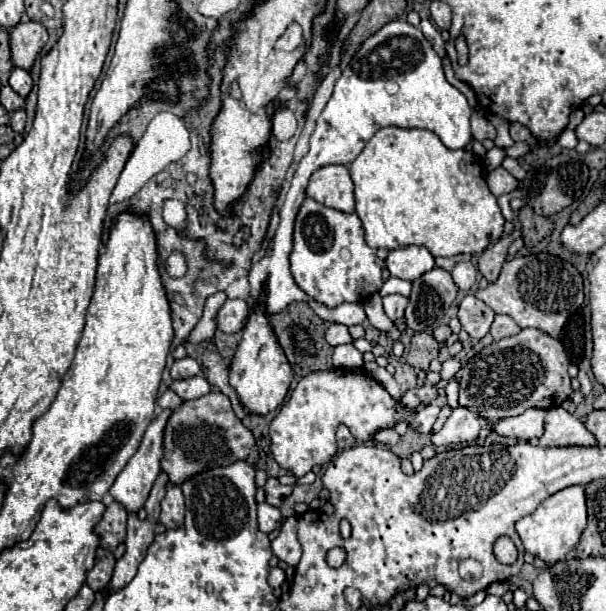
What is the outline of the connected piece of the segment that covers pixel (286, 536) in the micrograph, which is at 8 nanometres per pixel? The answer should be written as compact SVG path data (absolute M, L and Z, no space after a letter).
M296 517L284 519L278 537L272 541L272 551L274 551L274 555L276 555L280 561L288 563L290 567L296 567L298 561L300 561L300 557L302 557L302 547L300 547L300 543L298 543L298 539L296 539L296 527L298 527Z

